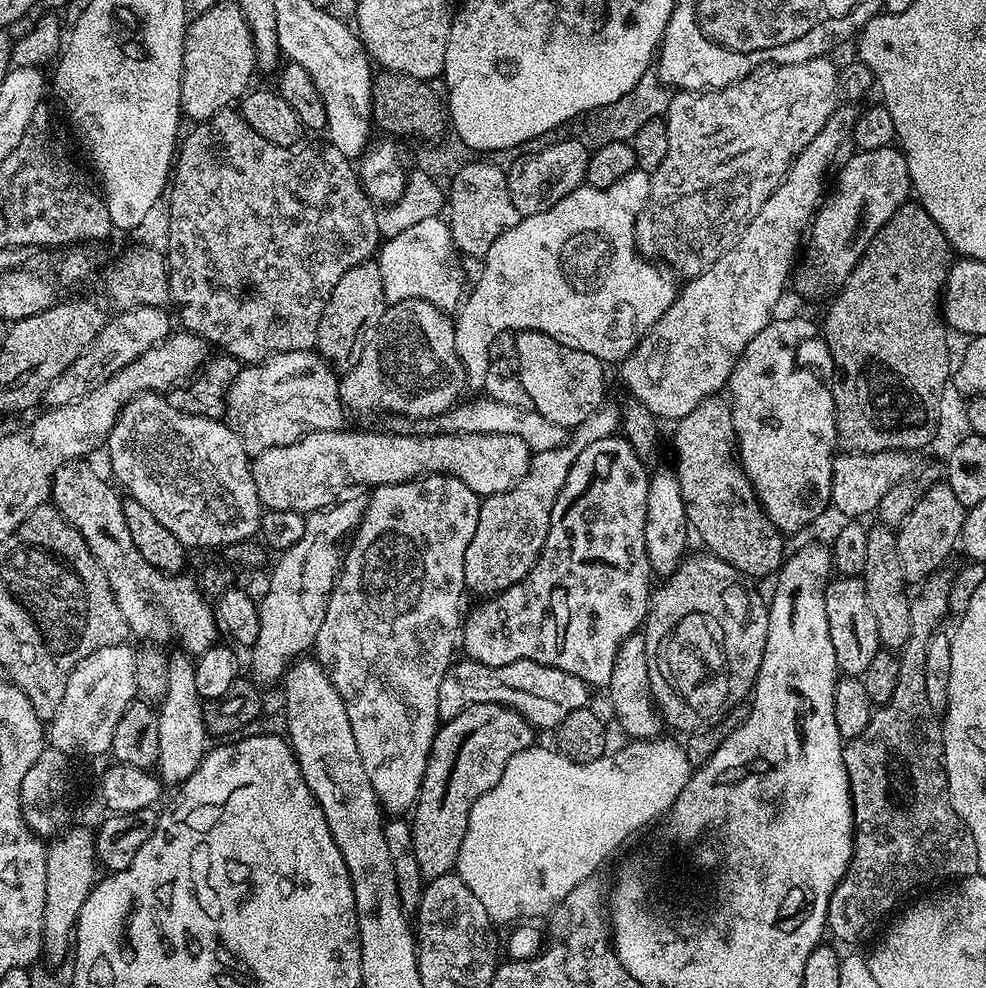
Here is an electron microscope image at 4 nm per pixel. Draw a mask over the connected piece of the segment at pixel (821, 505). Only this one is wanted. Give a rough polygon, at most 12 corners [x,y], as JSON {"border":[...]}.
{"border":[[774,318],[726,385],[764,515],[800,532],[832,503],[832,389]]}

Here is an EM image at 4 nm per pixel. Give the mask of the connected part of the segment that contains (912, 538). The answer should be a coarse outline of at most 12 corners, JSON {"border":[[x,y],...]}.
{"border":[[930,487],[896,532],[904,579],[935,576],[960,543],[966,509]]}

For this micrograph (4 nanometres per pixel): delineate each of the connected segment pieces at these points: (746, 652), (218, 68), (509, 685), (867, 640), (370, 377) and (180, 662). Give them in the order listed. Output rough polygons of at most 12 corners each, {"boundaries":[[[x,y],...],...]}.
{"boundaries":[[[711,554],[651,593],[652,697],[681,734],[743,704],[768,604]],[[217,2],[184,33],[180,111],[209,120],[249,91],[250,26]],[[467,658],[438,690],[441,721],[503,704],[554,730],[589,685],[533,660]],[[829,579],[836,667],[863,677],[882,651],[863,579]],[[388,304],[340,380],[349,413],[431,420],[466,388],[453,317]],[[167,655],[155,769],[176,788],[208,749],[193,659]]]}

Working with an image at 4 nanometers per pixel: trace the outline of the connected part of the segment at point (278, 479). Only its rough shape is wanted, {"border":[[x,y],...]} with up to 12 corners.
{"border":[[305,432],[251,461],[265,509],[333,488],[453,476],[477,496],[526,474],[510,434]]}

